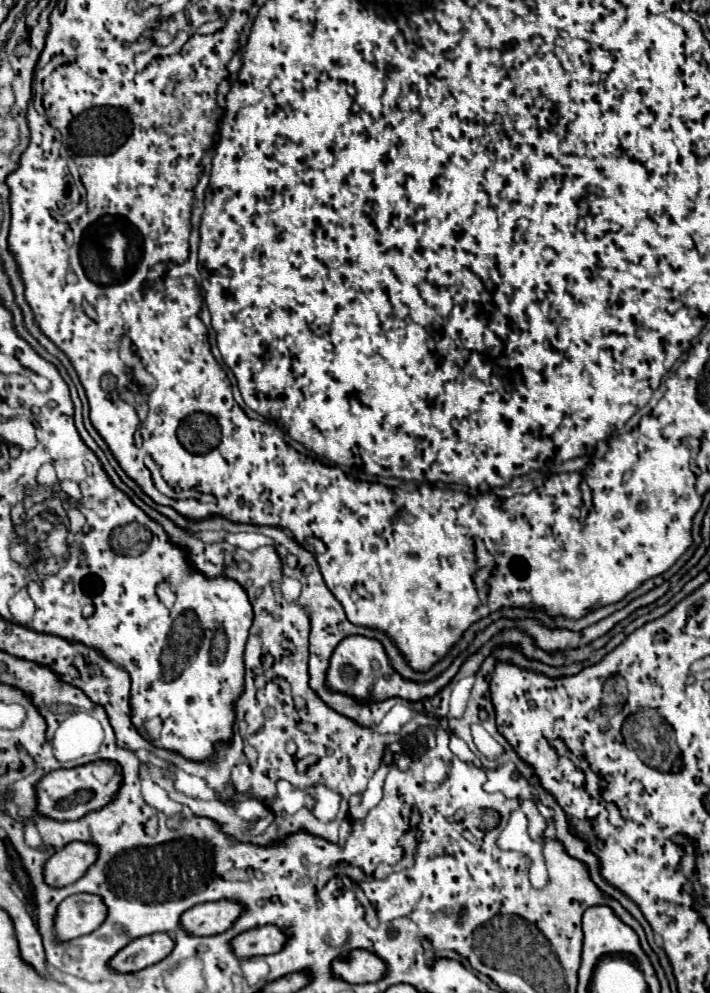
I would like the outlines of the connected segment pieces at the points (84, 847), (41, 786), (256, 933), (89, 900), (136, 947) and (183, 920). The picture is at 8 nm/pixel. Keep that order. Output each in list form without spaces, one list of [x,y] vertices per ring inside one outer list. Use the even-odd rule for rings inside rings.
[[[68,843],[44,863],[44,883],[50,887],[66,887],[80,879],[96,861],[96,847],[88,843]]]
[[[94,763],[90,765],[80,765],[74,769],[56,769],[44,775],[36,783],[36,811],[42,817],[56,819],[56,821],[70,821],[70,819],[80,819],[88,811],[96,811],[104,807],[104,803],[110,803],[112,795],[120,787],[120,775],[114,775],[110,781],[102,783],[94,777]]]
[[[272,925],[248,929],[230,941],[234,955],[240,959],[276,953],[280,951],[280,947],[284,947],[284,943],[286,943],[286,935]]]
[[[72,895],[64,899],[54,917],[54,935],[58,943],[92,933],[106,919],[106,907],[96,895]]]
[[[164,933],[146,935],[130,941],[124,949],[120,949],[110,959],[110,967],[116,973],[134,973],[162,961],[170,951],[172,951],[172,939],[168,939],[168,935]]]
[[[232,901],[200,903],[180,915],[180,927],[188,935],[216,935],[224,933],[238,919],[240,907]]]

